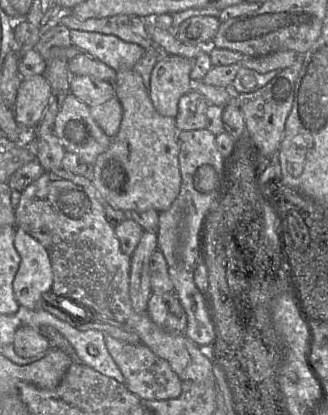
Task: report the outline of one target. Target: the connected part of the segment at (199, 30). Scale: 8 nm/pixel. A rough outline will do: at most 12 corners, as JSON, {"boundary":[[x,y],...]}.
{"boundary":[[213,16],[183,21],[174,38],[185,45],[209,45],[220,21]]}

